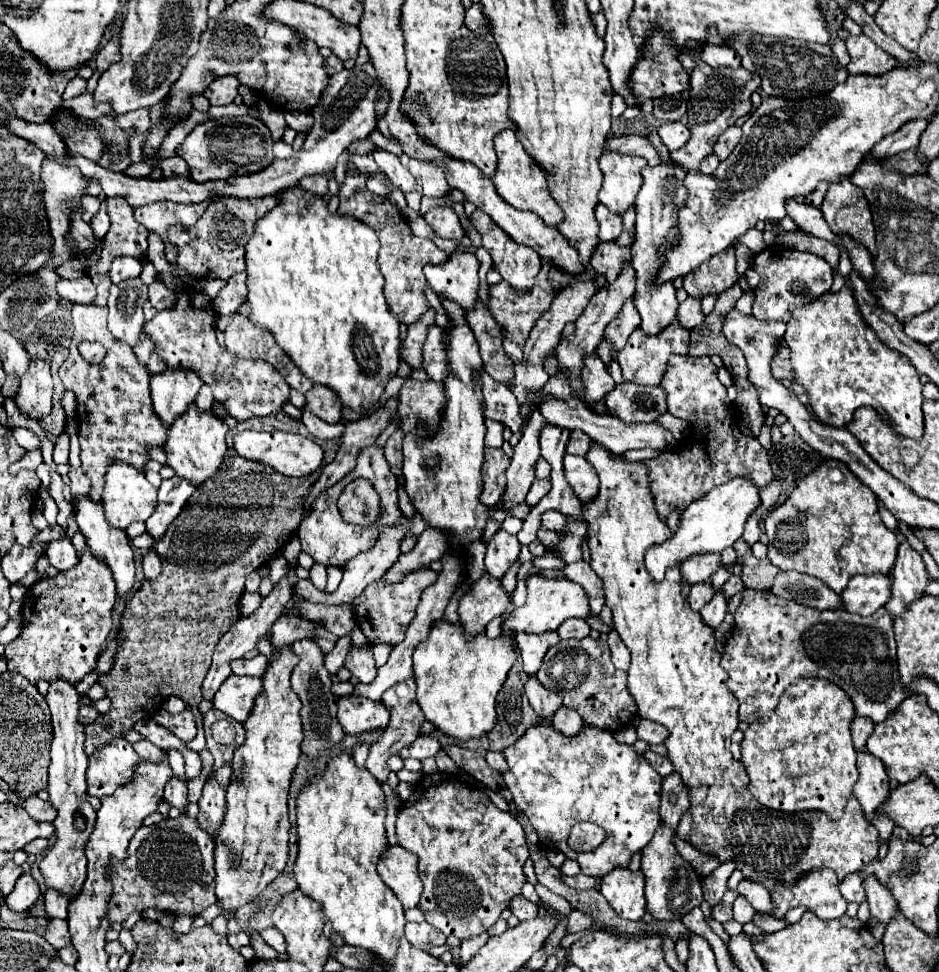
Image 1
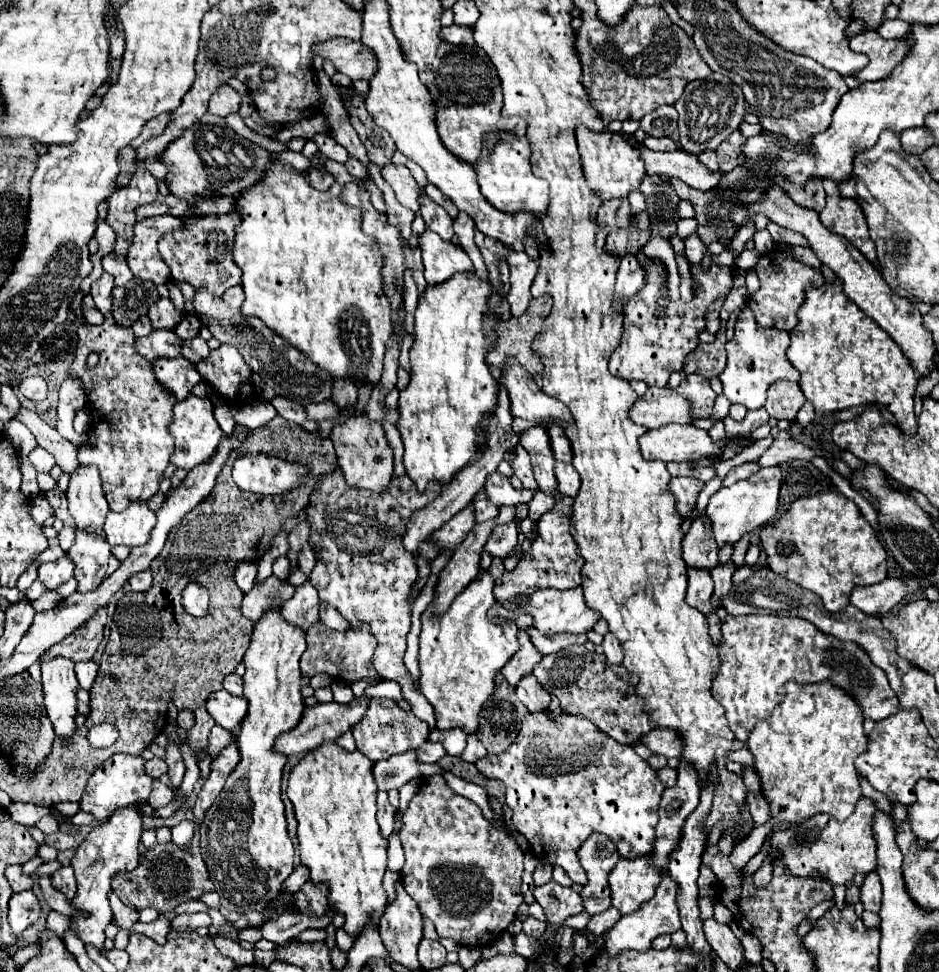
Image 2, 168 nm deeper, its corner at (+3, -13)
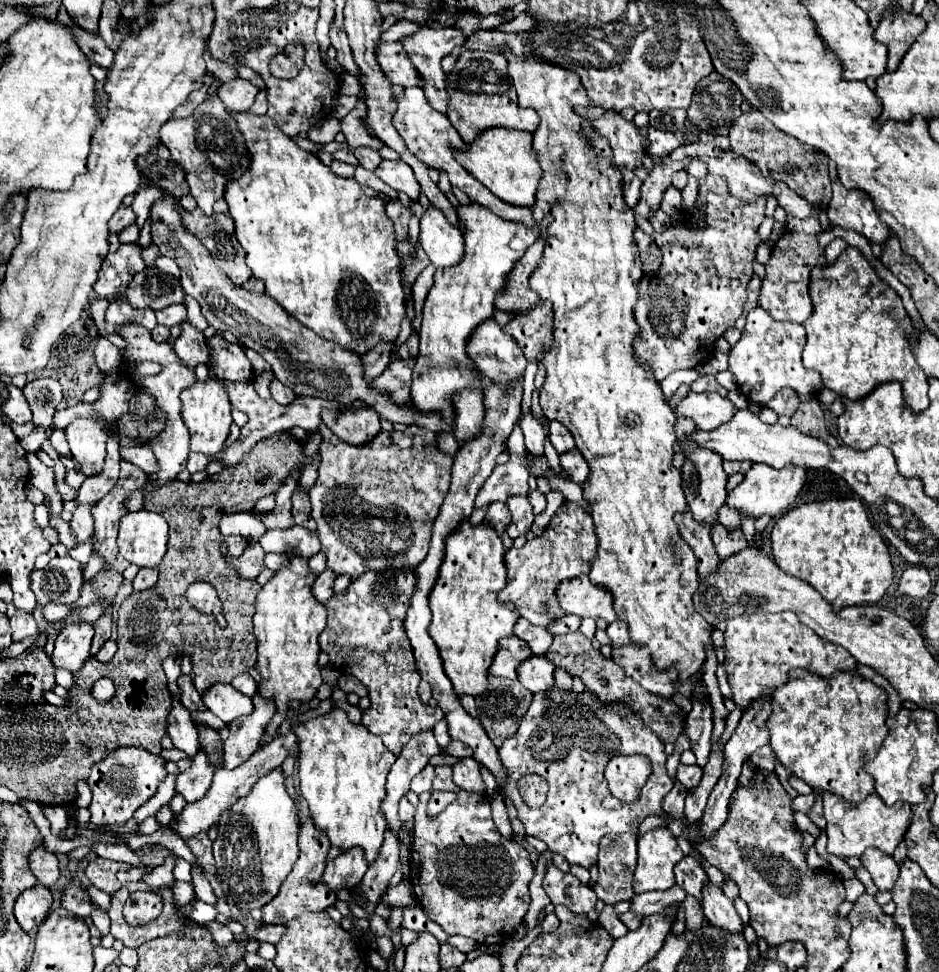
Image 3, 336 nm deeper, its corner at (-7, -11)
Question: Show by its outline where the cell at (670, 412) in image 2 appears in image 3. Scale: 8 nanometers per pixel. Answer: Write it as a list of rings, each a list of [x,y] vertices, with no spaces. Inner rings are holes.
[[[690,392],[678,406],[676,414],[690,416],[700,430],[712,430],[728,422],[738,408],[720,394],[696,394]]]

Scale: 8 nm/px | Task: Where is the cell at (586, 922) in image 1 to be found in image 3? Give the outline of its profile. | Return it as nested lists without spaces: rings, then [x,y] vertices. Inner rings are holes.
[[[674,884],[672,888],[664,890],[664,892],[644,892],[644,894],[636,894],[632,898],[632,910],[650,916],[650,914],[658,914],[662,912],[666,906],[672,904],[680,904],[686,898],[686,892]]]

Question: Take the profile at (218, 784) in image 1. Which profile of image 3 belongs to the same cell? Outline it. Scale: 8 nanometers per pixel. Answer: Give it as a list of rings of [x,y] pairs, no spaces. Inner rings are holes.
[[[258,690],[252,696],[252,704],[252,714],[240,716],[228,724],[228,736],[224,740],[224,768],[236,768],[244,760],[248,760],[252,752],[256,752],[266,724],[276,710],[274,702],[260,696]]]

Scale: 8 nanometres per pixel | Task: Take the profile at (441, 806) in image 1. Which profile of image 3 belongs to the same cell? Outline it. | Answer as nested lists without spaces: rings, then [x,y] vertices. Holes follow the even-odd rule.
[[[436,766],[436,776],[432,780],[434,790],[452,790],[458,794],[456,802],[446,806],[444,812],[438,814],[436,820],[428,818],[426,806],[430,800],[430,792],[420,794],[420,804],[416,808],[414,820],[414,842],[412,842],[412,890],[426,914],[428,920],[436,922],[448,936],[460,934],[474,938],[482,946],[502,944],[512,938],[512,928],[524,918],[530,904],[528,884],[534,876],[532,866],[528,864],[528,852],[520,848],[520,844],[506,840],[500,836],[498,828],[492,822],[490,800],[484,794],[464,792],[460,786],[452,782],[452,766]]]

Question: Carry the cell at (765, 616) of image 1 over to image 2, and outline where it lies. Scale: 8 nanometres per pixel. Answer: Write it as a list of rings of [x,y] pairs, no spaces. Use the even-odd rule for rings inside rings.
[[[772,614],[728,616],[722,622],[722,636],[724,642],[718,646],[722,666],[718,678],[714,678],[714,698],[726,708],[730,730],[742,742],[784,700],[784,684],[788,680],[798,684],[830,680],[858,702],[864,718],[872,718],[874,722],[900,710],[898,696],[890,688],[886,672],[870,660],[864,648],[856,642],[842,642],[830,634],[822,634],[812,622]]]

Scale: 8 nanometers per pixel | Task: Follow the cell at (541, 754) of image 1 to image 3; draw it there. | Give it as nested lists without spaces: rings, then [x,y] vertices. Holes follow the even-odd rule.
[[[552,686],[552,692],[536,694],[530,710],[522,716],[518,732],[510,736],[498,752],[510,774],[504,792],[516,804],[526,832],[544,840],[550,852],[562,854],[570,864],[580,864],[584,868],[590,868],[596,862],[602,836],[608,832],[638,834],[638,826],[646,816],[660,816],[664,812],[662,800],[674,786],[666,774],[666,752],[660,738],[644,726],[642,718],[632,712],[628,704],[604,704],[588,690],[574,694],[572,690],[566,692]],[[614,754],[650,756],[652,774],[642,788],[638,802],[626,804],[610,794],[604,768]],[[524,774],[540,774],[548,780],[550,792],[538,810],[526,806],[518,792],[518,780]]]

